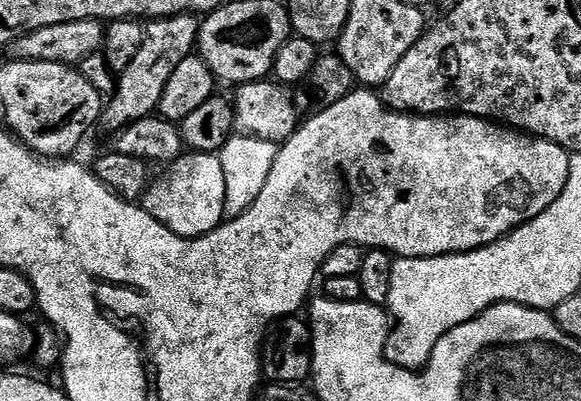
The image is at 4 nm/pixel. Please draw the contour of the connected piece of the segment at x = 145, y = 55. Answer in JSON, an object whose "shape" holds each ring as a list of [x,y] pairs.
{"shape":[[[175,16],[151,21],[145,27],[142,50],[124,72],[119,73],[116,92],[104,105],[100,114],[99,127],[119,134],[134,122],[149,119],[159,109],[162,90],[166,90],[166,82],[170,82],[170,74],[178,67],[182,58],[193,55],[198,44],[201,21],[197,17]]]}

